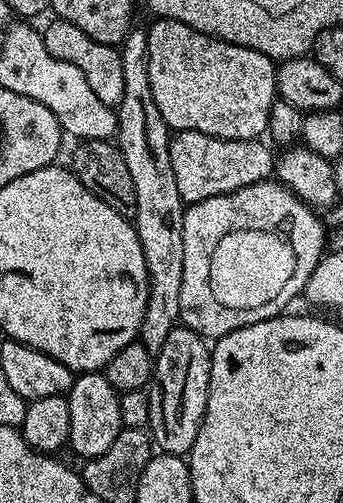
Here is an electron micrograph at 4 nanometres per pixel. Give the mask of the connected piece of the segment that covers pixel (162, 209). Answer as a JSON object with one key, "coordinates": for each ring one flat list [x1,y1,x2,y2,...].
{"coordinates":[[133,27,123,44,119,45,122,58,122,98,115,105,116,135,122,158,126,158,126,166,130,170,130,178,134,178,134,190,138,194,138,210,134,217,134,227,138,234,138,242,142,242,142,254,146,258,148,271,148,301,146,314,140,323,139,343,146,346,153,354,162,350,162,342,166,342,170,330,180,324,180,299,182,298,182,222,184,221,185,203,178,194,178,186,174,179,174,170,170,167,170,142,172,136,167,122,158,114,158,106,154,106,154,94,150,91,150,74,148,73,148,34,143,27]]}

